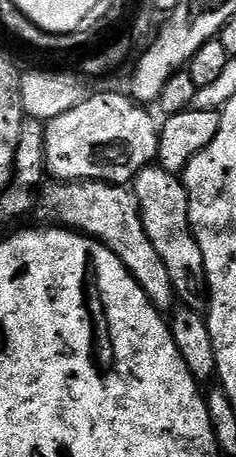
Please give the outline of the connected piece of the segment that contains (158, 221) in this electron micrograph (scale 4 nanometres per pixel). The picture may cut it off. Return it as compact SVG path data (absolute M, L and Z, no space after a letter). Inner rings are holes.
M159 166L143 168L135 180L131 181L131 191L136 197L136 207L140 209L142 226L158 250L158 258L166 265L170 282L176 291L177 301L185 308L204 312L208 306L208 279L202 250L188 222L188 192L184 181L175 172L168 172Z

